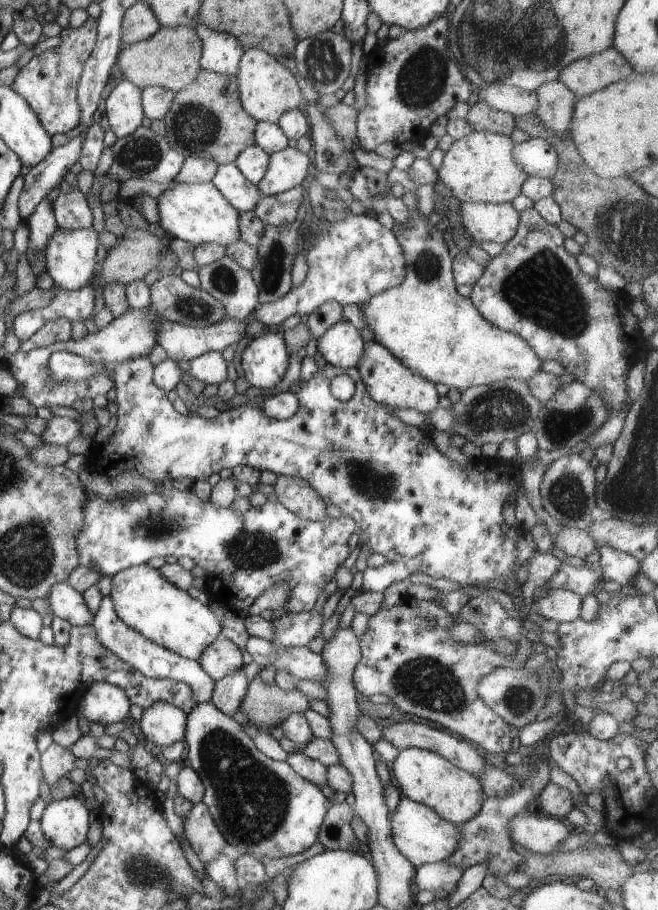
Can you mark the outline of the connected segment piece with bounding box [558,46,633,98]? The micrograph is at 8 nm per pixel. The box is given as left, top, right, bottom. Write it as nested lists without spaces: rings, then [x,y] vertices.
[[[612,46],[600,54],[571,62],[560,71],[558,80],[580,98],[628,78],[632,71],[625,56]]]

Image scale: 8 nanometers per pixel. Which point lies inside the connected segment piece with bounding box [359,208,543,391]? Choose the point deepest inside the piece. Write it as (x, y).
(424, 322)

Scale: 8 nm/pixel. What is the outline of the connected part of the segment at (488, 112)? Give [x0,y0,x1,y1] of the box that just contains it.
[465,101,516,136]

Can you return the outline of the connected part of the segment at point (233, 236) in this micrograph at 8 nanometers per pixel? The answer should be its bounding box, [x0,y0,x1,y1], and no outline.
[158,183,240,246]

